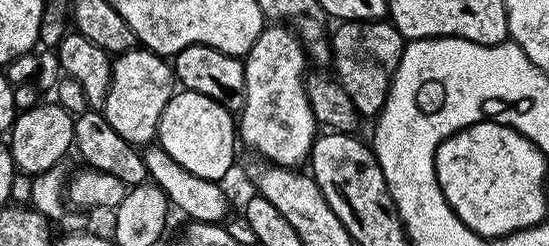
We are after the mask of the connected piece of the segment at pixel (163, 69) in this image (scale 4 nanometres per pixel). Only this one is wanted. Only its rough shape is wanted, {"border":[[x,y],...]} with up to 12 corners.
{"border":[[143,47],[112,63],[106,123],[130,144],[157,140],[173,66]]}

